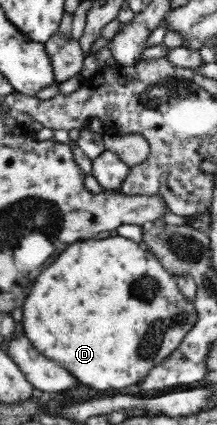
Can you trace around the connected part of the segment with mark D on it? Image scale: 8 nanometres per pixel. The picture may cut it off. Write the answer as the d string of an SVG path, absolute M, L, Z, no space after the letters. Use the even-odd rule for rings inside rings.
M120 236L98 241L84 240L67 247L67 251L61 253L49 269L33 280L33 287L22 308L23 334L31 343L45 357L71 371L80 383L101 391L141 385L157 365L171 357L183 337L199 321L194 300L187 300L177 286L176 276L165 269L151 251ZM149 327L151 345L139 345Z

